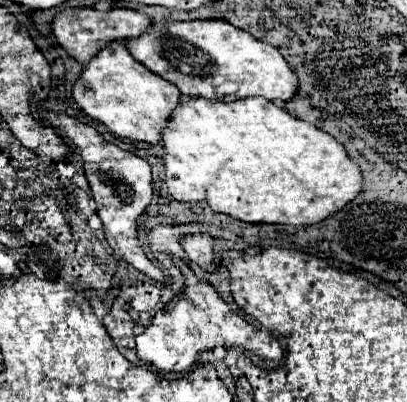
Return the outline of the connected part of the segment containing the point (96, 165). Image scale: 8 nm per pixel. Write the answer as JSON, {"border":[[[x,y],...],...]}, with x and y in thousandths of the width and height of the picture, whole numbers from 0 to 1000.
{"border":[[[133,286],[128,316],[147,316],[162,341],[192,366],[201,396],[206,396],[206,425],[226,470],[226,495],[236,500],[236,530],[256,555],[256,580],[265,609],[280,619],[290,639],[300,639],[310,654],[364,684],[369,694],[403,704],[398,674],[359,639],[344,595],[339,595],[339,540],[359,530],[369,500],[373,500],[373,435],[369,410],[359,396],[334,391],[319,376],[305,376],[275,356],[260,356],[246,331],[211,306],[197,306],[162,286]]]}

